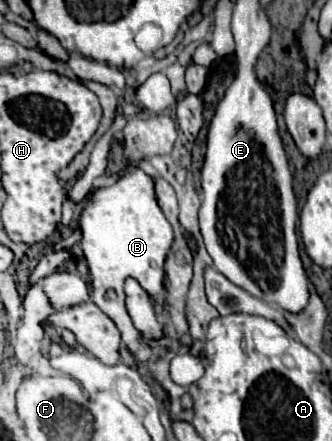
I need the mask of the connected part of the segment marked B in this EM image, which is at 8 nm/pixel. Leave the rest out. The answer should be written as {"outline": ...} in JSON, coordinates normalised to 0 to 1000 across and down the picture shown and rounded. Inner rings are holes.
{"outline":[[[401,379],[377,397],[364,397],[352,415],[286,429],[256,456],[250,483],[238,492],[238,515],[250,524],[244,565],[262,587],[280,646],[274,678],[352,737],[364,769],[401,800],[407,819],[449,819],[461,791],[431,769],[431,760],[419,760],[419,746],[407,746],[395,719],[383,714],[370,646],[383,628],[413,633],[419,646],[455,669],[455,678],[467,678],[467,687],[479,687],[479,673],[491,664],[491,601],[521,551],[521,519],[467,456],[461,401]]]}

